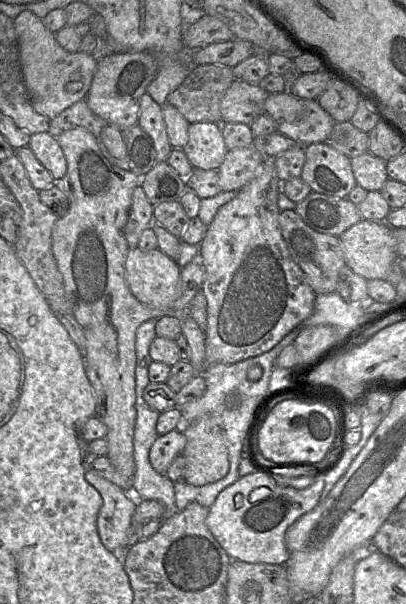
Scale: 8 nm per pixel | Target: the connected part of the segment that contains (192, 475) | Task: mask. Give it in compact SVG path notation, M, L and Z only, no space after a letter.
M220 415L204 416L195 422L180 420L176 430L183 432L186 445L181 453L185 459L182 480L194 486L203 486L224 478L229 471L228 449L223 421Z

